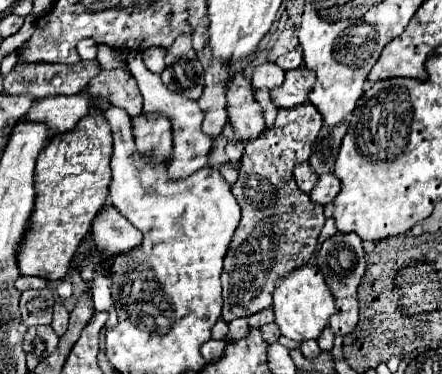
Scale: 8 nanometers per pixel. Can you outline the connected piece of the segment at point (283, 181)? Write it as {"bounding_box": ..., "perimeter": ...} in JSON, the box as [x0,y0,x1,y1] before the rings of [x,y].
{"bounding_box":[221,103,325,323],"perimeter":[[[303,103],[293,109],[279,109],[279,115],[275,119],[275,125],[263,131],[263,135],[255,141],[249,141],[245,145],[245,155],[239,165],[239,179],[235,181],[233,195],[241,207],[241,221],[233,235],[233,241],[229,245],[229,251],[225,255],[225,269],[221,275],[223,283],[223,319],[229,323],[237,317],[247,317],[251,313],[257,313],[271,305],[273,289],[279,279],[283,279],[287,273],[303,267],[309,263],[315,247],[317,237],[323,229],[325,215],[323,205],[311,203],[309,195],[305,195],[293,179],[293,169],[299,163],[307,163],[311,155],[311,143],[317,139],[317,133],[321,129],[321,115],[311,107],[309,103]]]}

